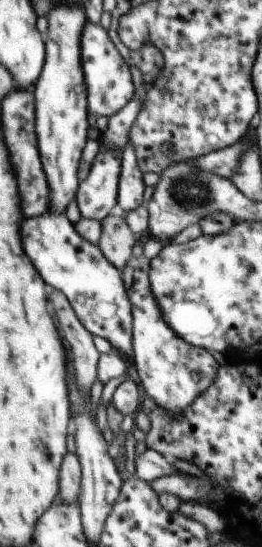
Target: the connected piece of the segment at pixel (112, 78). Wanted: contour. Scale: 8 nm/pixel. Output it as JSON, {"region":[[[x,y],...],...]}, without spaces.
{"region":[[[85,23],[83,35],[81,35],[81,57],[83,57],[83,71],[85,71],[85,85],[89,91],[89,113],[99,117],[113,117],[119,109],[123,109],[133,95],[133,85],[131,85],[131,75],[125,59],[113,45],[109,33],[101,29],[99,25]]]}

